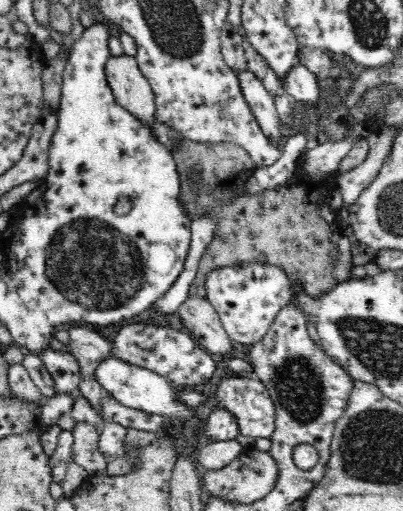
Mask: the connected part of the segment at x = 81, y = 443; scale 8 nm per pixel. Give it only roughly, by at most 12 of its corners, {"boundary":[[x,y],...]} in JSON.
{"boundary":[[76,423],[72,461],[90,476],[107,476],[110,459],[99,430]]}

